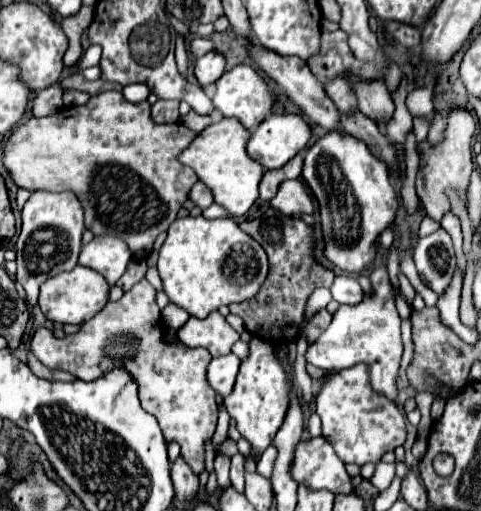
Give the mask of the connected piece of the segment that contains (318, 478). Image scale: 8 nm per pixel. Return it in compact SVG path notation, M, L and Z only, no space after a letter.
M322 437L302 441L294 453L294 479L314 489L328 489L334 495L352 493L352 479L346 473L344 461L334 453Z

